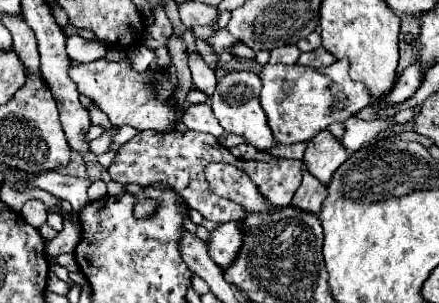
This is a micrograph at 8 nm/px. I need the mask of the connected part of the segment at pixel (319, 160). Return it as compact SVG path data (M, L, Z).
M327 130L319 132L303 154L305 168L321 182L329 184L333 172L347 160L347 152L339 140L335 140Z

